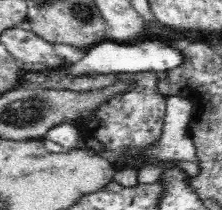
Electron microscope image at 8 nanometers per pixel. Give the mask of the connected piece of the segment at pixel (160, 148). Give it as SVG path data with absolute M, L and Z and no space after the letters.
M178 95L166 97L165 128L160 139L146 155L154 161L173 159L187 161L200 169L200 159L193 140L188 133L188 124L192 115L192 103Z

